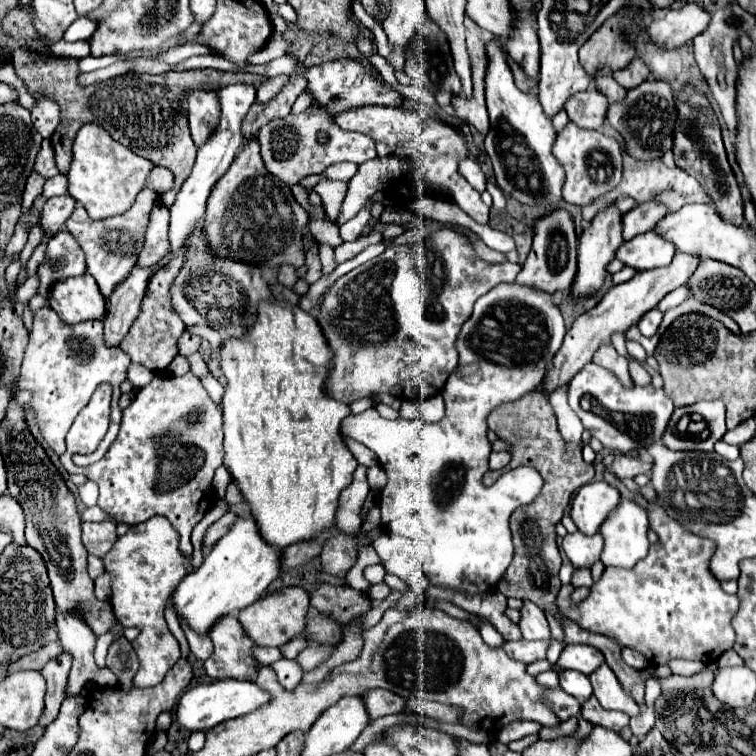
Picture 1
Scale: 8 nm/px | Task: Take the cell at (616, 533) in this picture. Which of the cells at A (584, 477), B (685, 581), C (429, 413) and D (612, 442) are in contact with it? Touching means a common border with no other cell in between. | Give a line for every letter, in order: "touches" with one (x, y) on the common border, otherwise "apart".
A: apart
B: touches (634, 565)
C: apart
D: apart

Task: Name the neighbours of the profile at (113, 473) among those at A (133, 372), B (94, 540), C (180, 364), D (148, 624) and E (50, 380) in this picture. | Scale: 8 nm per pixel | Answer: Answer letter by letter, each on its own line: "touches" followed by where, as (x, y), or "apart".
A: touches (148, 383)
B: touches (110, 522)
C: touches (176, 376)
D: touches (172, 526)
E: touches (105, 452)

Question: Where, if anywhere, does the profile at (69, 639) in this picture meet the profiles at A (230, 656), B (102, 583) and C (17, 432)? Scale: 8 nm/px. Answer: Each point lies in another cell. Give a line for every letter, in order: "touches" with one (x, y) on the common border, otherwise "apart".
A: apart
B: apart
C: touches (88, 624)

